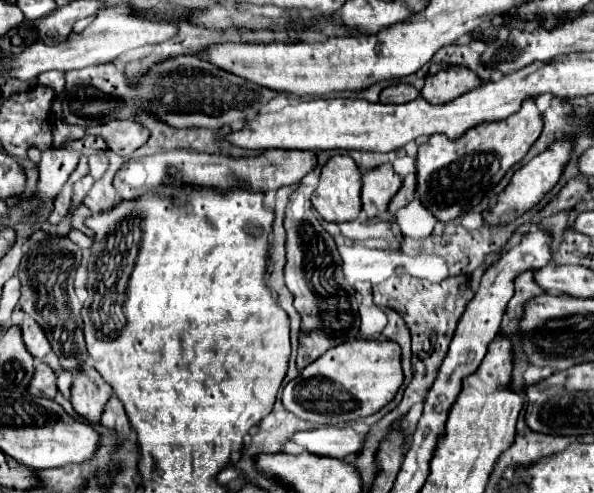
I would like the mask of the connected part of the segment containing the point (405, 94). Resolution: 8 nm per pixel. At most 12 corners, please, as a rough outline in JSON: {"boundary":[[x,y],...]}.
{"boundary":[[391,83],[379,95],[381,103],[407,103],[419,97],[409,83]]}

